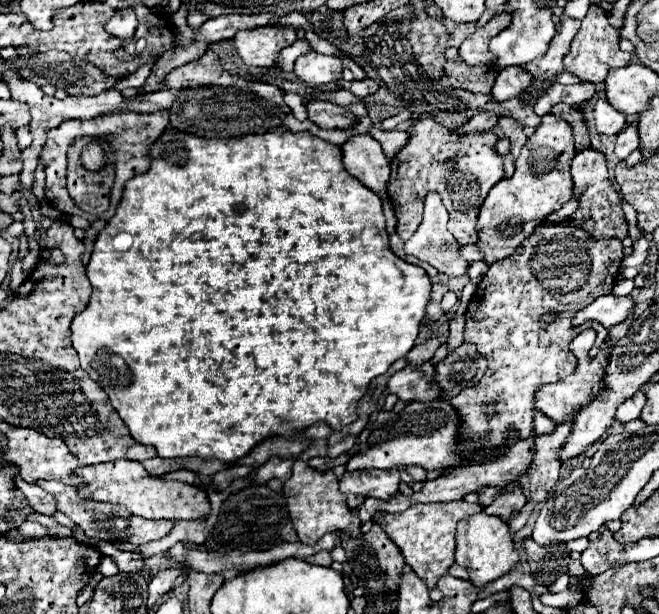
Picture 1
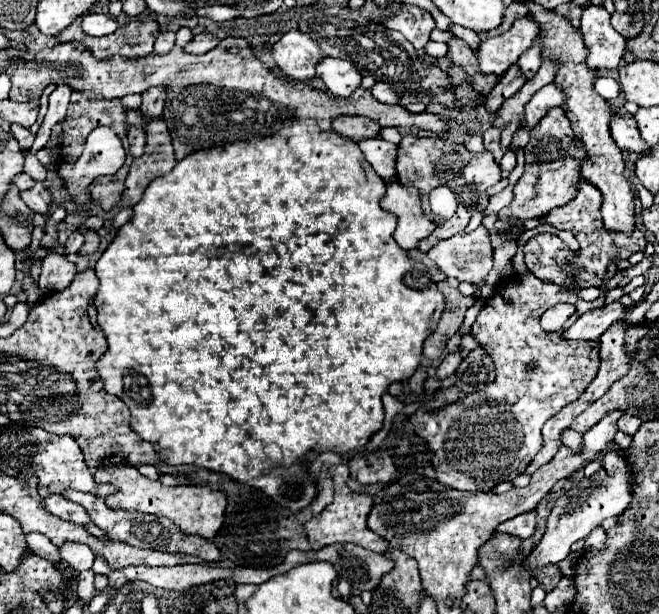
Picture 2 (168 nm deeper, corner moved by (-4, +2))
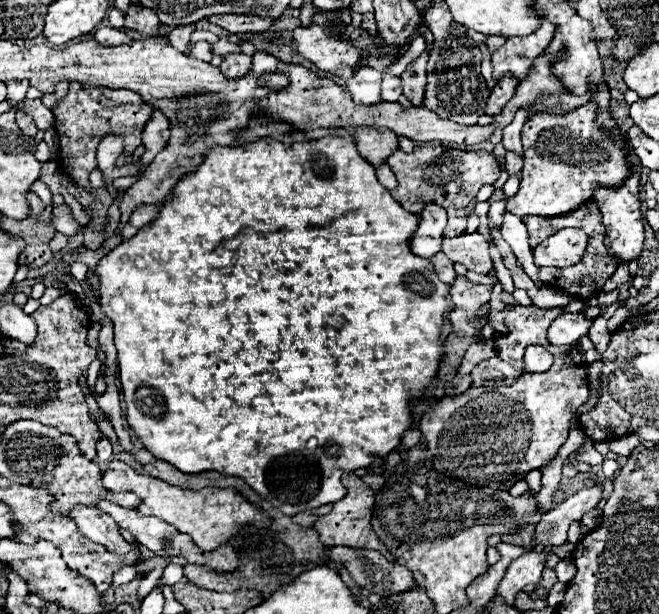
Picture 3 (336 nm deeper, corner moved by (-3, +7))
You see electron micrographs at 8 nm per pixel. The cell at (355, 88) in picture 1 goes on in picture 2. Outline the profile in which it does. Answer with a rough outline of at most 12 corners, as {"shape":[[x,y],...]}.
{"shape":[[377,82],[371,94],[383,104],[399,104],[399,94],[387,84]]}

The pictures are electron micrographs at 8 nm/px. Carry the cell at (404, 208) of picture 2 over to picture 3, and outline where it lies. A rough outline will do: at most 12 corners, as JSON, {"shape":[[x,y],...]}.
{"shape":[[428,203],[418,215],[410,249],[418,257],[440,251],[446,209]]}

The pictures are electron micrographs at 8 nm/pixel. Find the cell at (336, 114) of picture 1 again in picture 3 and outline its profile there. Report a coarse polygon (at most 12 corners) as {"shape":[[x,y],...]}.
{"shape":[[356,129],[358,153],[380,165],[398,147],[390,129]]}

